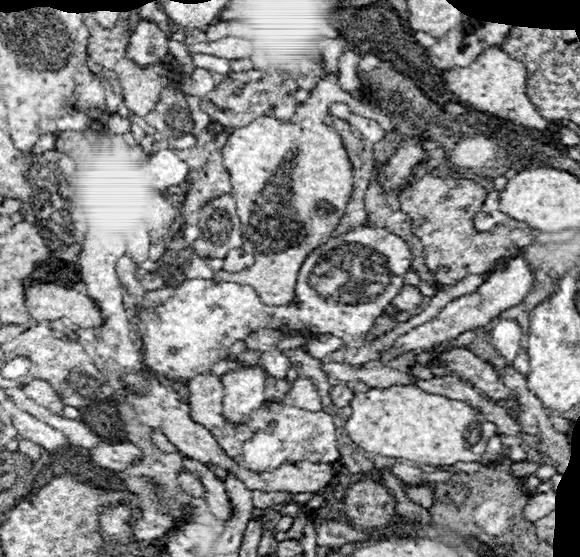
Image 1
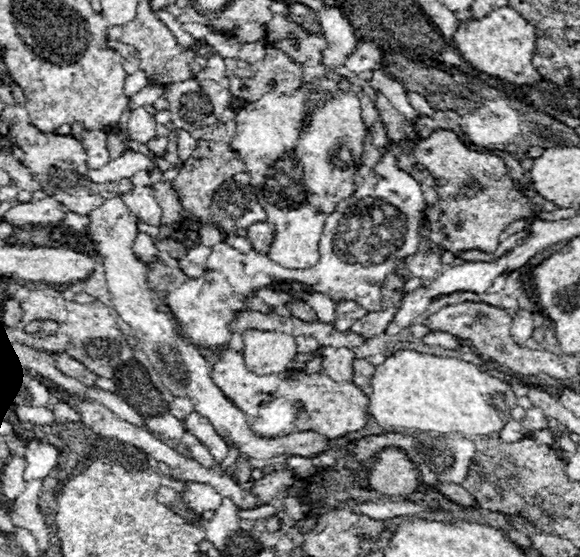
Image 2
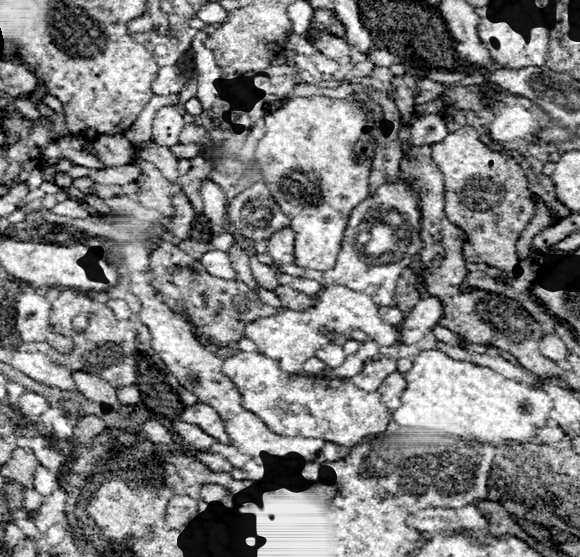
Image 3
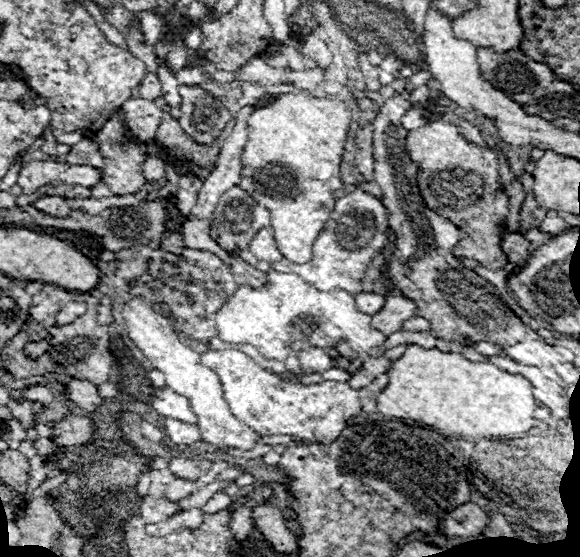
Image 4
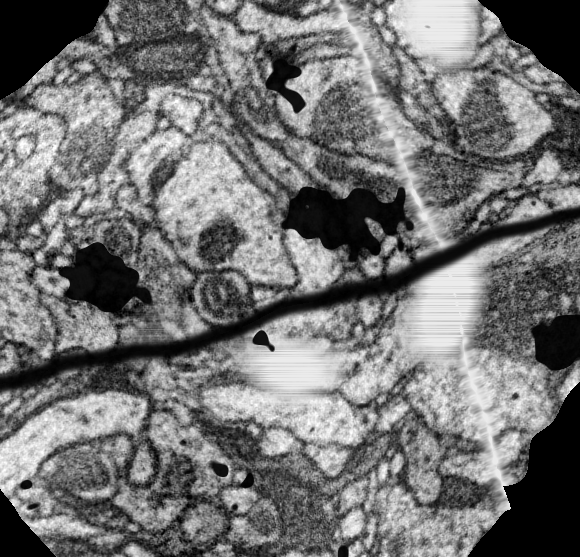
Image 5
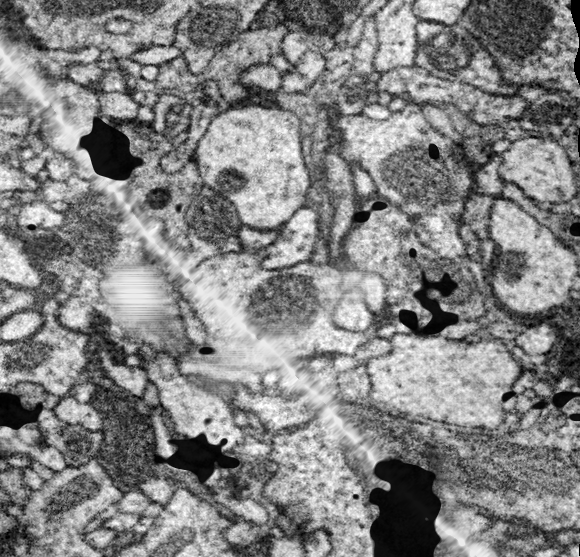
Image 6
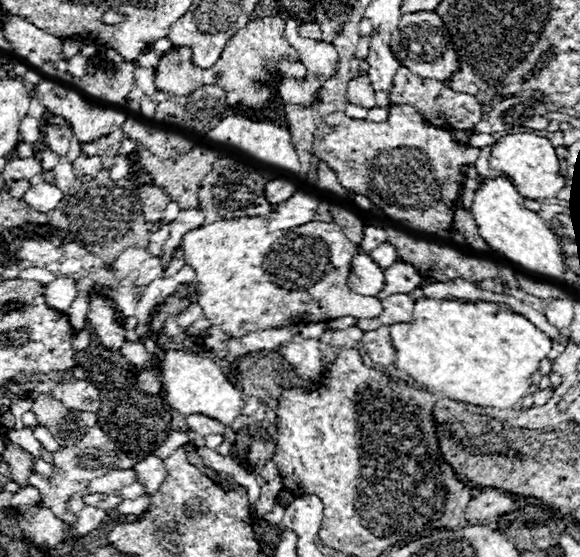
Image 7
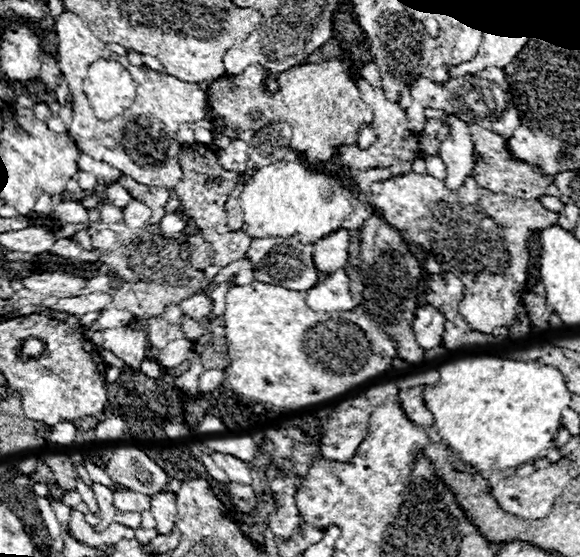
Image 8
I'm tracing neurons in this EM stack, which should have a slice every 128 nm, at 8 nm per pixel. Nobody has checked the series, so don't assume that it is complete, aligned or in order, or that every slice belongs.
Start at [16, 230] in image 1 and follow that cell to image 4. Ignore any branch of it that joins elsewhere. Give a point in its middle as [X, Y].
[50, 205]

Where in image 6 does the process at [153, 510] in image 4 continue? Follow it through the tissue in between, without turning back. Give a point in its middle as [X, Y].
[121, 522]

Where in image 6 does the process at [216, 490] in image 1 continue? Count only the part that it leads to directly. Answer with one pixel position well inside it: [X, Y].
[133, 380]

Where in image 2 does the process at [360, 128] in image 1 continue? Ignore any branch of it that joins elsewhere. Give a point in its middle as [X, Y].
[391, 88]

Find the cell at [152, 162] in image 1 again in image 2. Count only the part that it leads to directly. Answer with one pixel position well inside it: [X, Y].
[132, 162]

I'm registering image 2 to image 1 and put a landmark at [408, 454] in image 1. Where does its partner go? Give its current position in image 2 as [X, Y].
[430, 423]

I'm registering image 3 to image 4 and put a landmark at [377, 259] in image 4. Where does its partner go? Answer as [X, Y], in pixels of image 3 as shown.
[398, 264]

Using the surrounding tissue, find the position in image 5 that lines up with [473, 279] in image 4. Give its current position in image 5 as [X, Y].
[426, 168]

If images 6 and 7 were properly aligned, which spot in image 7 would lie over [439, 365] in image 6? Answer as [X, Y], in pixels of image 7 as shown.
[459, 333]

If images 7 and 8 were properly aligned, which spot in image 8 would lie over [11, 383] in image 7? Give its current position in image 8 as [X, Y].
[51, 418]

